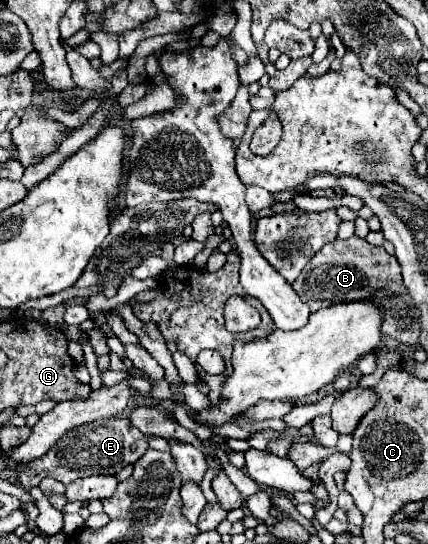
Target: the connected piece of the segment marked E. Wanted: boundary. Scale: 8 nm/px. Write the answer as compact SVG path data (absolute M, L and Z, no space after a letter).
M111 417L105 421L71 429L71 433L67 433L67 437L61 443L57 443L45 457L35 459L25 467L21 467L17 481L25 487L35 487L47 475L55 477L61 483L69 483L77 477L87 477L87 475L115 475L125 465L131 465L137 459L141 459L145 451L147 451L147 437L137 427L133 427L127 417Z

